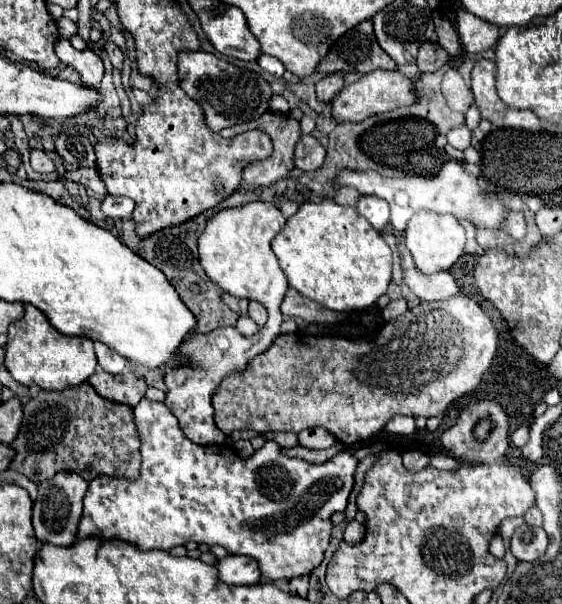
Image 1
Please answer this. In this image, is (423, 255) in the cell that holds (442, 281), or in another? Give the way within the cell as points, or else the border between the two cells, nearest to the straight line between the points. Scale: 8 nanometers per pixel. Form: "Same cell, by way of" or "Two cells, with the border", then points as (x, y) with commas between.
Two cells, with the border (404, 233), (405, 245), (409, 253), (412, 253), (413, 261), (421, 273), (432, 275), (436, 272), (449, 271)

